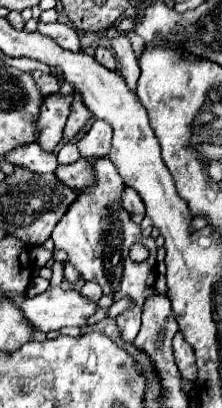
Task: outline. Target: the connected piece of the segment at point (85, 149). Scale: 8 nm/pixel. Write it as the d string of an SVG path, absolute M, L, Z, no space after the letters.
M96 119L90 131L78 141L78 151L84 159L88 157L102 157L108 155L112 145L112 127L102 119Z

